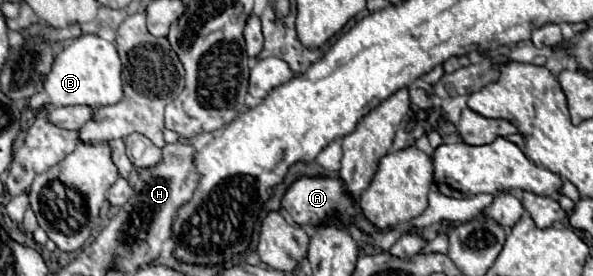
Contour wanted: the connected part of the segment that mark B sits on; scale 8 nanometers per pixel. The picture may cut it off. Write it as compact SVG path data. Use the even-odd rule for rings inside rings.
M81 35L67 43L63 51L55 57L53 69L43 83L43 91L29 99L29 109L37 111L41 105L65 107L65 105L91 105L103 107L113 105L123 97L121 87L121 59L113 43L97 35Z

